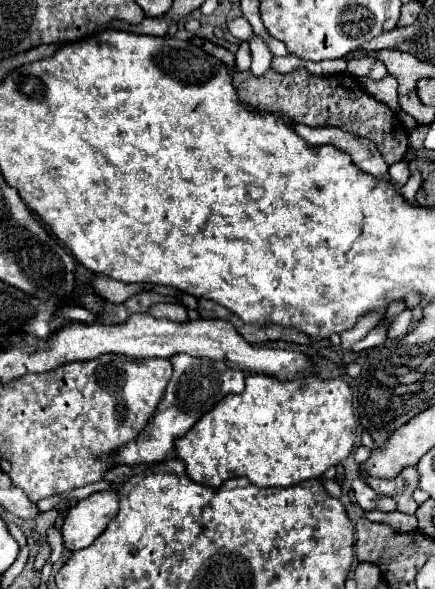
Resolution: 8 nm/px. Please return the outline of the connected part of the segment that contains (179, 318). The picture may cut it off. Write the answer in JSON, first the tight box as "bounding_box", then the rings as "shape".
{"bounding_box":[150,304,188,322],"shape":[[[154,304],[150,308],[150,314],[154,318],[168,318],[174,322],[188,322],[188,312],[180,304]]]}

